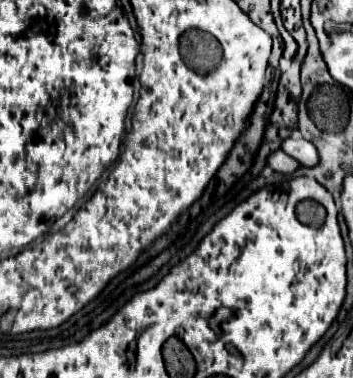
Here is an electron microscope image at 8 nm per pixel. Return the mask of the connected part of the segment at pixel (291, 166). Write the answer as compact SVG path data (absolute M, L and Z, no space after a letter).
M283 151L271 153L271 157L269 157L267 163L269 163L271 169L275 169L277 173L283 173L283 175L293 175L293 173L301 167L297 161L293 161L293 157L289 157L289 155L283 153Z

